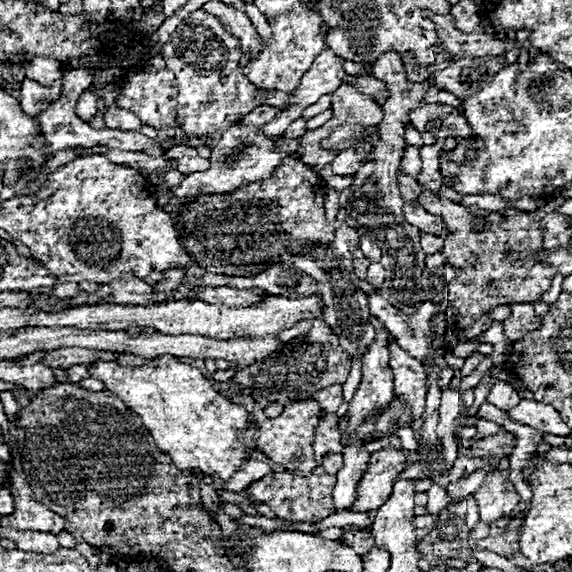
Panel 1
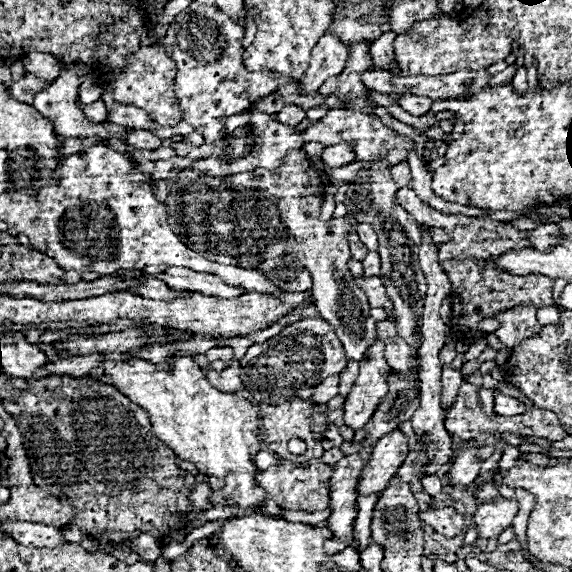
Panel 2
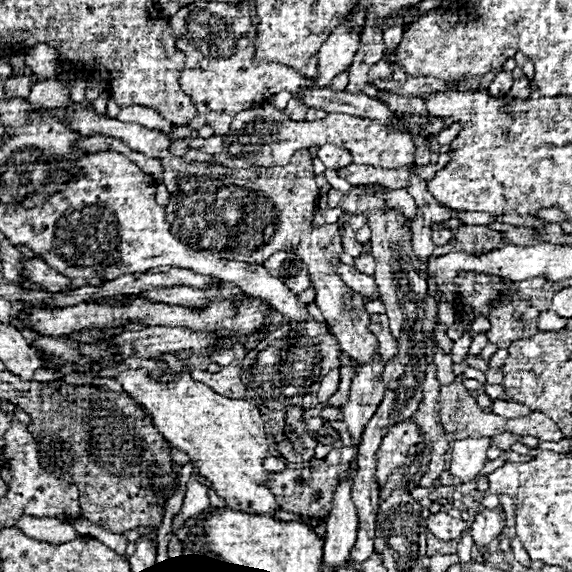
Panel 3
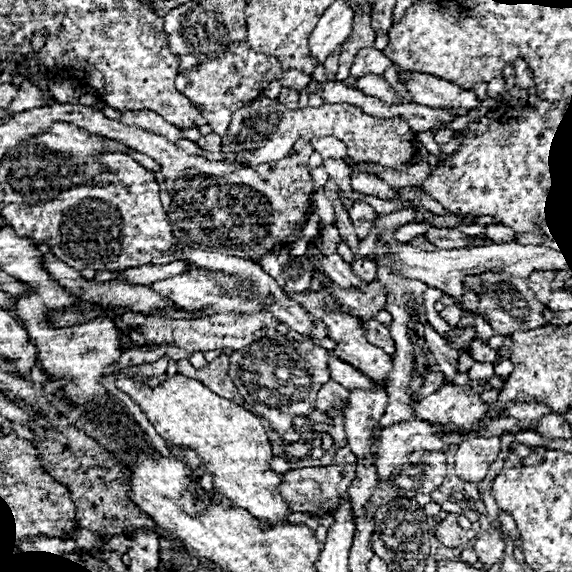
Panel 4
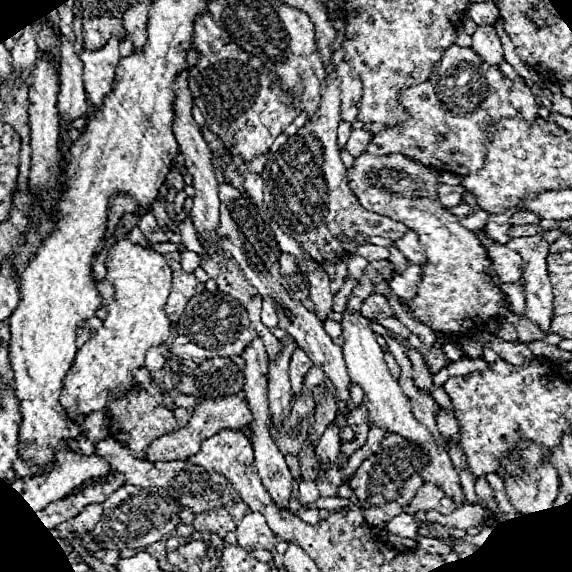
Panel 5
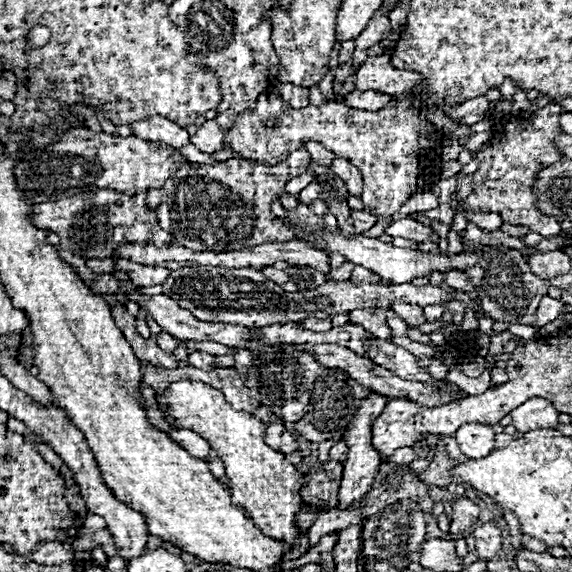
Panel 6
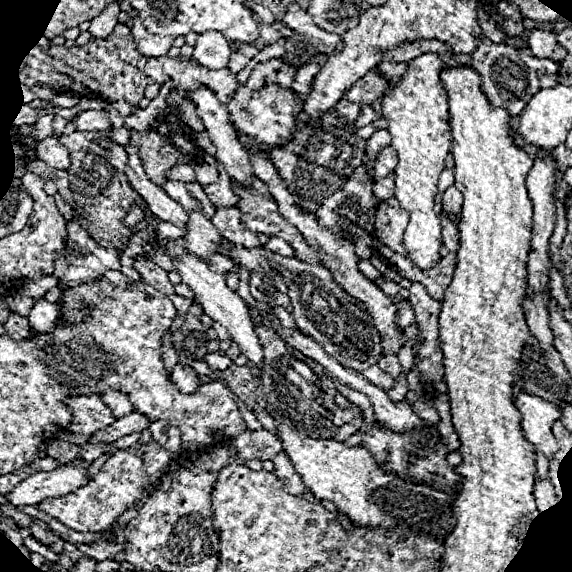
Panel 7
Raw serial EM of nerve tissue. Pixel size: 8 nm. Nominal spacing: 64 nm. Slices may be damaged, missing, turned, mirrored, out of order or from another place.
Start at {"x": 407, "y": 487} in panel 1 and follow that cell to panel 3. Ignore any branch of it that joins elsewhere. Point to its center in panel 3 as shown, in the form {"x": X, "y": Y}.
{"x": 401, "y": 535}

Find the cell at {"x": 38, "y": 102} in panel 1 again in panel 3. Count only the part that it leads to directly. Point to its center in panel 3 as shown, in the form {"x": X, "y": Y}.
{"x": 14, "y": 87}

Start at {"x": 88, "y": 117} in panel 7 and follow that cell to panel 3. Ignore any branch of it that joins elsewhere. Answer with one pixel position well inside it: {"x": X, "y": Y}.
{"x": 566, "y": 304}

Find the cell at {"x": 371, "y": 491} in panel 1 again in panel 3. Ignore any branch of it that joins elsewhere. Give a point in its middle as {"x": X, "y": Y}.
{"x": 393, "y": 449}

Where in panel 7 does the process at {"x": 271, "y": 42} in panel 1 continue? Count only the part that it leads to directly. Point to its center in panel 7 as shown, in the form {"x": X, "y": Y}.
{"x": 118, "y": 484}

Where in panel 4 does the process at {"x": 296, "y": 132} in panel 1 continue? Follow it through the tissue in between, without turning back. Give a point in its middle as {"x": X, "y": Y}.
{"x": 289, "y": 98}

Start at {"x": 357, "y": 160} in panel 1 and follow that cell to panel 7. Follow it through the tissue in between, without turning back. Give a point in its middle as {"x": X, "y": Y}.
{"x": 186, "y": 378}

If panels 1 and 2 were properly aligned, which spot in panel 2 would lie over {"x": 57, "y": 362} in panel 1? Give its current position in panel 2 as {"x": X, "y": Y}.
{"x": 56, "y": 353}

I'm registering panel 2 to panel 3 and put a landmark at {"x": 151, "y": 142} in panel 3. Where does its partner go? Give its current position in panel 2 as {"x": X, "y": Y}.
{"x": 147, "y": 144}

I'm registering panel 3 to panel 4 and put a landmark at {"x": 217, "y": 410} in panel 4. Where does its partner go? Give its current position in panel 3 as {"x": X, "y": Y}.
{"x": 226, "y": 412}

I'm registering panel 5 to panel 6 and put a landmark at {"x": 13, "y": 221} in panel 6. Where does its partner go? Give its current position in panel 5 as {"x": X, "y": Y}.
{"x": 191, "y": 16}

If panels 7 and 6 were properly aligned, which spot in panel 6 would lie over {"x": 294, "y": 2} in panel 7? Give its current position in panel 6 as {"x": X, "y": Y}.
{"x": 433, "y": 515}

